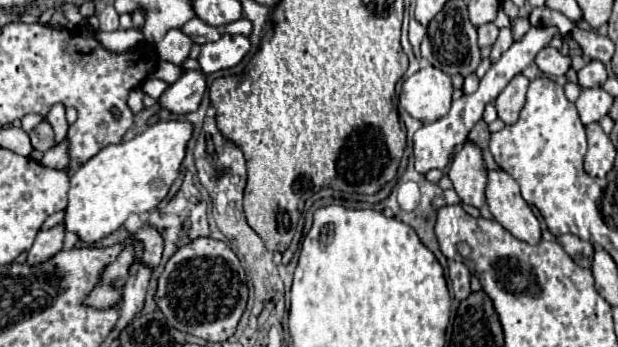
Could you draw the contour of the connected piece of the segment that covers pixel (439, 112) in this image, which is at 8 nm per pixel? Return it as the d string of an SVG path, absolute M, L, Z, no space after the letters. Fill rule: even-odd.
M426 66L404 80L400 92L400 104L406 112L422 122L434 122L448 114L452 102L452 78Z

